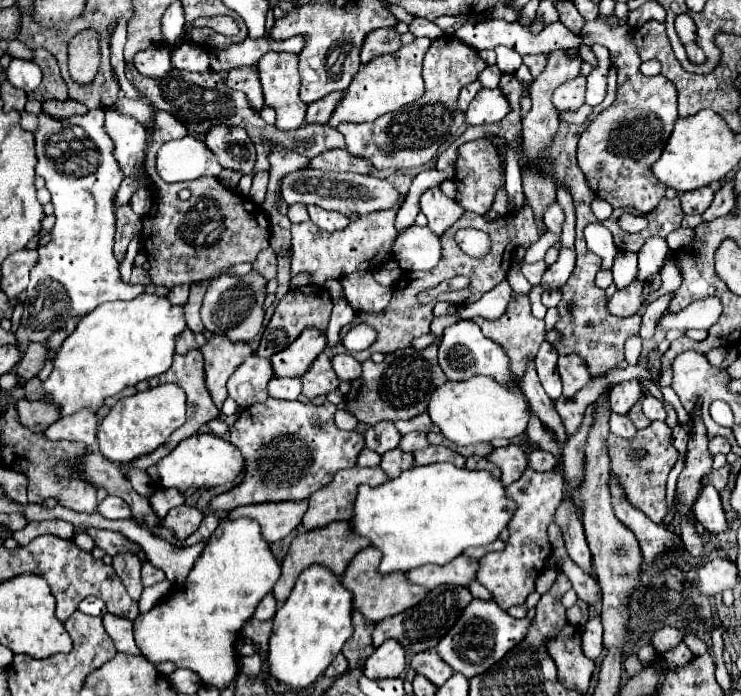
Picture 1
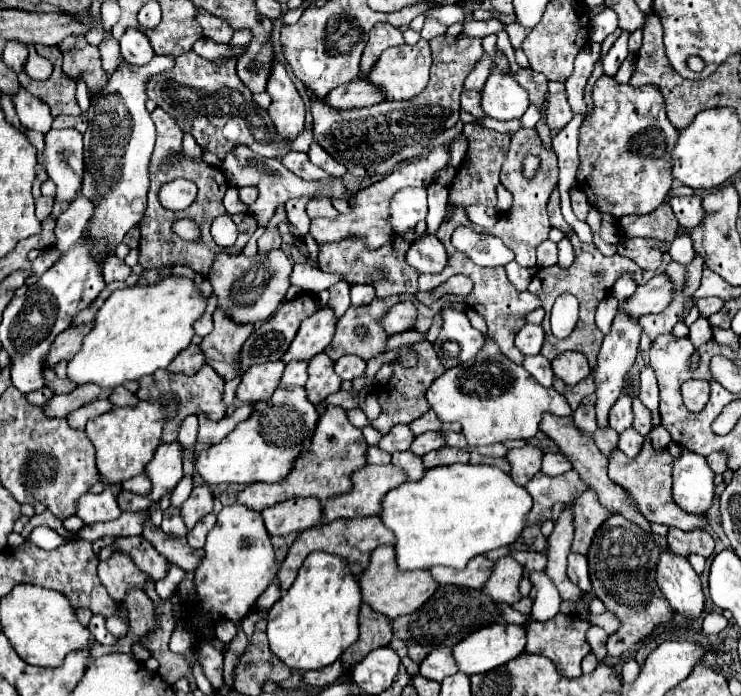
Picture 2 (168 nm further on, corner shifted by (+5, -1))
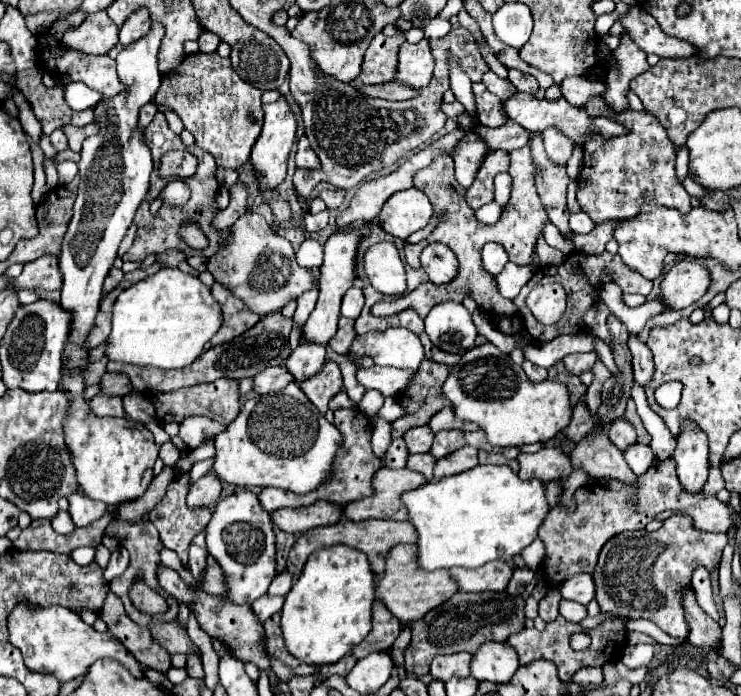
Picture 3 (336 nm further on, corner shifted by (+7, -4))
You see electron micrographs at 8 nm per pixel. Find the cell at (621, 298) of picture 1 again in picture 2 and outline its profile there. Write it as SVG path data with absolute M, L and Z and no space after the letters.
M654 275L650 281L638 285L632 297L622 303L626 313L640 317L646 313L660 313L672 301L672 283L664 275Z

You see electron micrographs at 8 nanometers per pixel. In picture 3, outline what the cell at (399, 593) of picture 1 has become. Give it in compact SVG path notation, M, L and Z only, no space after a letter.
M400 544L392 548L386 558L386 572L376 582L376 598L380 598L402 624L422 618L426 612L438 608L446 600L450 600L454 592L458 592L458 584L452 580L448 570L426 572L424 568L418 568L418 560L414 560L414 552L418 552L414 544Z

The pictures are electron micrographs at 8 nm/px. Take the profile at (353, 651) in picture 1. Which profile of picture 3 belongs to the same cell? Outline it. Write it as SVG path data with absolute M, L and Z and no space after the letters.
M380 600L374 602L374 614L372 614L372 630L370 634L352 650L352 654L356 658L364 658L376 650L390 650L396 636L400 634L400 620L390 614L390 610L386 606L382 606Z

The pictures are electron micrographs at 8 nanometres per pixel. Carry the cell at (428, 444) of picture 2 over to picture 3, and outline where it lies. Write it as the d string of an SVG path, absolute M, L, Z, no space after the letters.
M442 430L442 432L436 434L430 452L436 458L444 458L444 456L456 452L462 446L466 446L464 444L464 432L462 430Z

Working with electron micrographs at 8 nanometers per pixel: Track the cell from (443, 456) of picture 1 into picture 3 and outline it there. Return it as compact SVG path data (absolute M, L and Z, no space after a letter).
M464 446L460 448L458 452L446 456L446 458L440 458L436 462L436 468L434 468L434 478L446 478L446 476L454 476L454 474L460 474L460 472L466 472L470 468L478 466L478 448L472 448L472 446Z

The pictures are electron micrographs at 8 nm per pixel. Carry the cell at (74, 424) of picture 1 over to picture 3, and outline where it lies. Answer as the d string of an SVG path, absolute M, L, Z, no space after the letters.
M96 394L92 398L92 412L96 416L124 416L124 406L120 396L106 396L106 394Z

